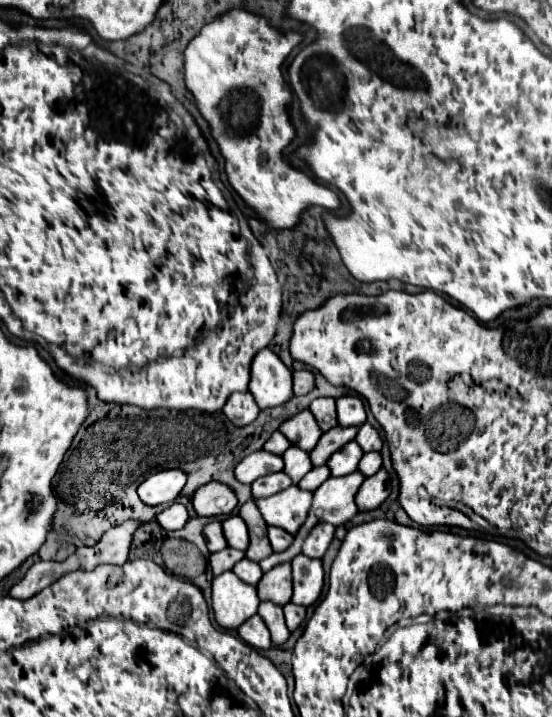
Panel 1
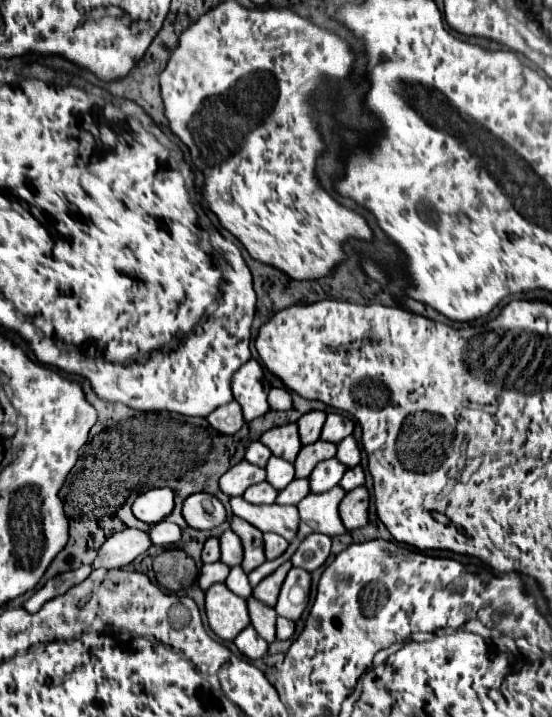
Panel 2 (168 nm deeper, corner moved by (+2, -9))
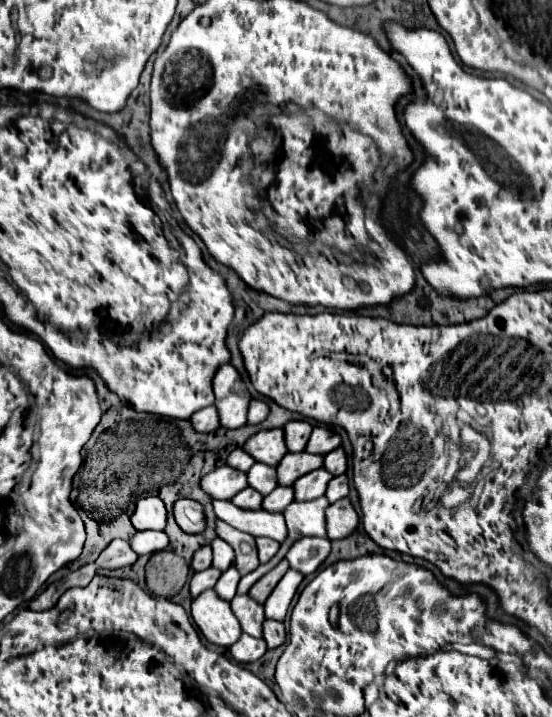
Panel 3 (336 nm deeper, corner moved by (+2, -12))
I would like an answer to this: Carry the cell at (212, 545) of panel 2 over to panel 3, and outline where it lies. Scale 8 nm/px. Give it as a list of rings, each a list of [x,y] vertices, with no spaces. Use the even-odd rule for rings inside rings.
[[[202,546],[194,558],[192,558],[192,568],[194,570],[206,570],[212,566],[212,556],[210,556],[210,546]]]

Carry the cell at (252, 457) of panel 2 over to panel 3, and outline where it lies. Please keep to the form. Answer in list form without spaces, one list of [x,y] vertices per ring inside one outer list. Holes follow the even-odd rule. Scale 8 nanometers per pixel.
[[[236,448],[234,452],[230,452],[230,456],[228,456],[228,460],[226,460],[228,466],[238,468],[238,470],[244,470],[244,472],[248,472],[248,470],[254,466],[254,462],[256,462],[256,460],[254,460],[248,452],[244,452],[242,448]]]

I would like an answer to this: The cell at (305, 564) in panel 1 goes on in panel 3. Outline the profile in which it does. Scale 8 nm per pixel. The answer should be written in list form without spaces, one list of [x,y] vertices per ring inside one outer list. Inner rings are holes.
[[[288,570],[284,574],[284,578],[280,580],[280,584],[274,588],[274,592],[270,594],[270,598],[264,602],[264,610],[266,610],[266,618],[270,620],[278,620],[278,622],[284,622],[288,610],[290,610],[290,604],[292,604],[292,598],[296,596],[296,590],[302,582],[302,574],[300,572],[294,572],[294,570]]]

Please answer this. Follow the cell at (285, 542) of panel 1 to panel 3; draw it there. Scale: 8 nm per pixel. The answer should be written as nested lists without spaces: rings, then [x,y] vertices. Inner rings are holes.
[[[258,538],[256,544],[258,544],[258,558],[260,558],[262,564],[266,564],[278,552],[278,548],[280,548],[280,544],[270,540],[270,538]]]

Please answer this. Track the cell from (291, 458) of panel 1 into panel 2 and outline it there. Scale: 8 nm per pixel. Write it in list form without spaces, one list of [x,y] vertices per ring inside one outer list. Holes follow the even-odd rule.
[[[270,457],[268,463],[266,463],[266,481],[276,489],[276,491],[282,491],[290,479],[294,479],[294,465],[288,463],[288,461],[282,461],[278,457]]]

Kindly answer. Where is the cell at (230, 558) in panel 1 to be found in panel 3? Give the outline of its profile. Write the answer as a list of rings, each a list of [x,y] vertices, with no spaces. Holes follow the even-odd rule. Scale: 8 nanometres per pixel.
[[[208,568],[208,570],[202,570],[202,572],[196,572],[194,576],[192,576],[192,582],[190,582],[190,592],[192,592],[192,596],[196,598],[200,592],[204,592],[204,590],[208,590],[208,588],[214,588],[214,584],[218,582],[218,576],[220,576],[222,572],[218,572],[218,568]]]

